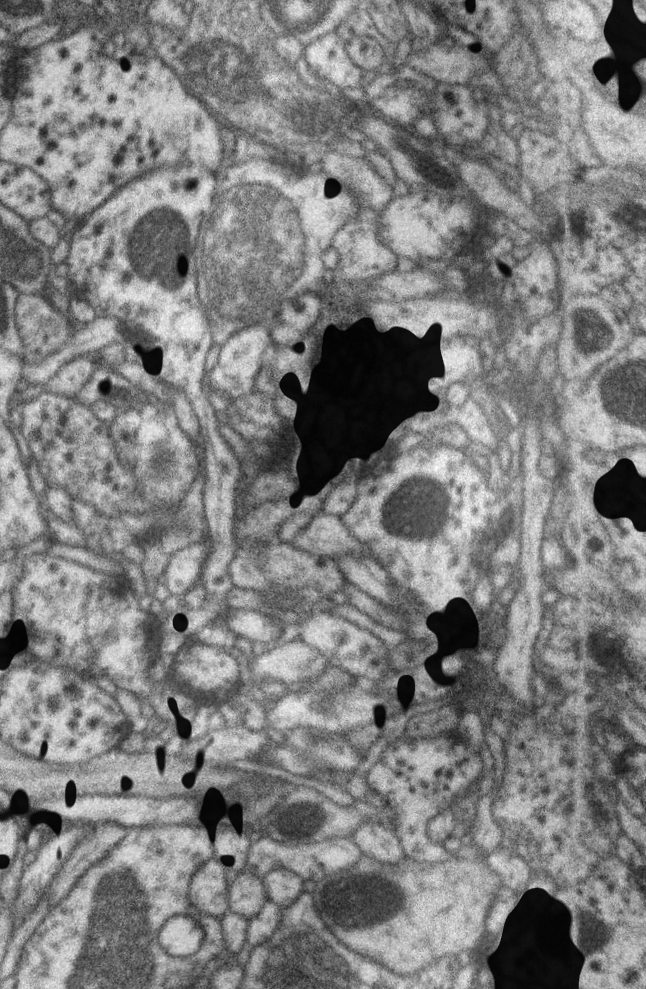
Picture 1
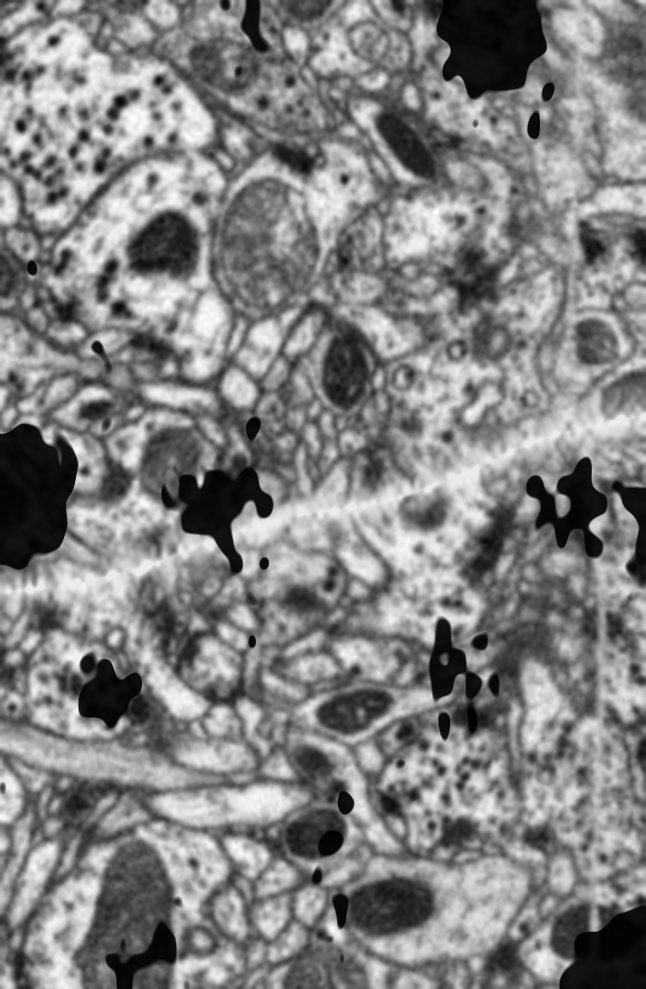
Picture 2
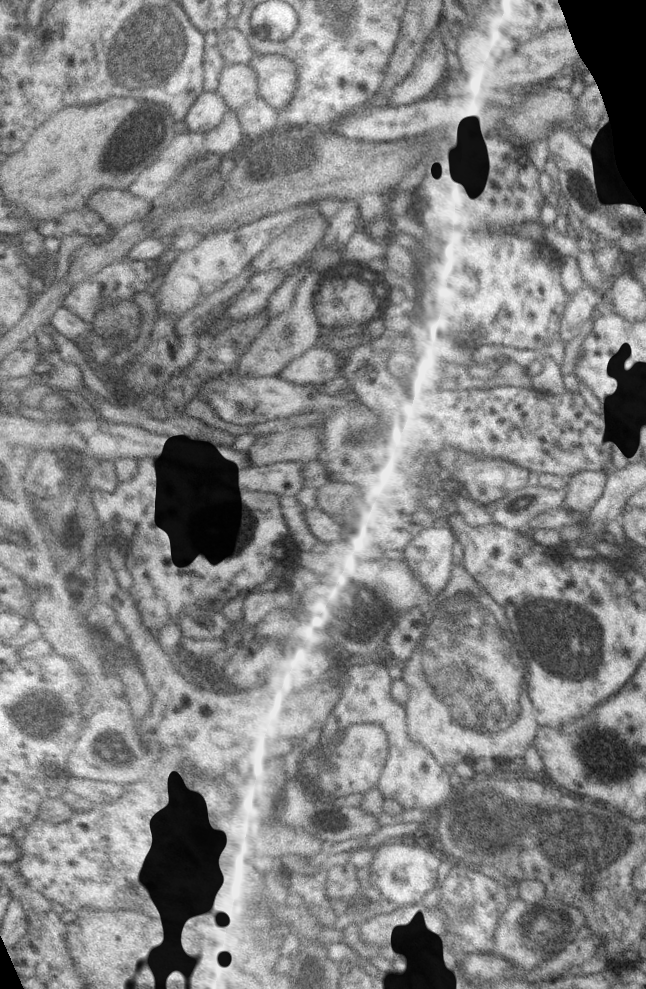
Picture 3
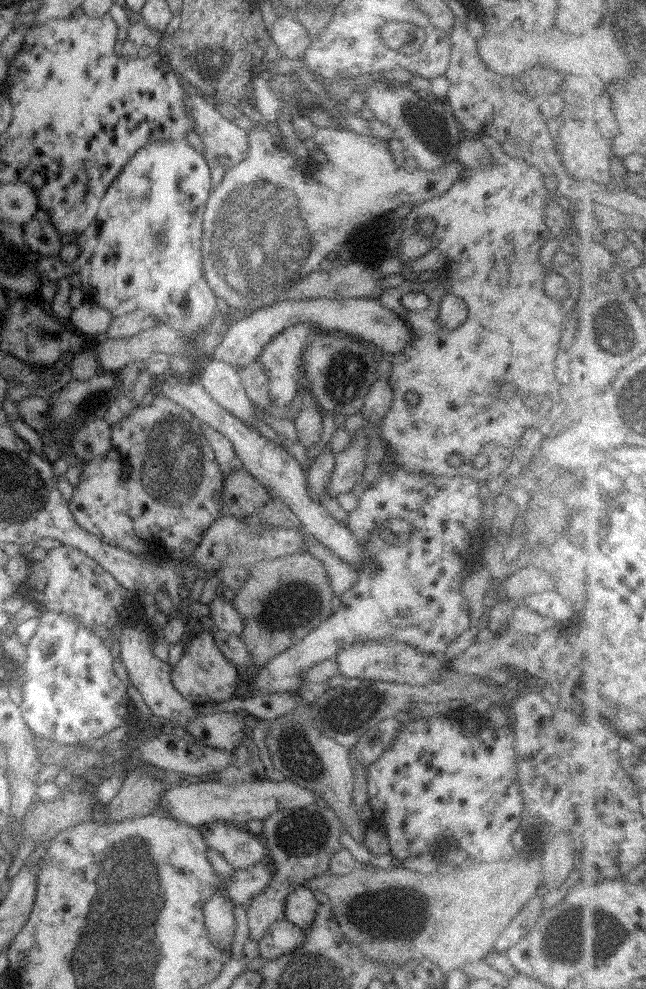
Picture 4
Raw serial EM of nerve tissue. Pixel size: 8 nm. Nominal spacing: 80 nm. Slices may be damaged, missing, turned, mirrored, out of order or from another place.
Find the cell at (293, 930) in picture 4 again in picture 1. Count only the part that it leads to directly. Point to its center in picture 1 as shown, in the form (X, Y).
(265, 922)

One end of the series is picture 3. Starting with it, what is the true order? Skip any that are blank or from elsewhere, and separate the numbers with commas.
3, 1, 2, 4

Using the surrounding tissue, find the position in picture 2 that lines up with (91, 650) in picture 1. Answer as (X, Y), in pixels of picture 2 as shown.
(110, 634)

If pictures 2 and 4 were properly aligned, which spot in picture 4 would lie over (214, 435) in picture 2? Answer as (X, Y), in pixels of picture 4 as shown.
(207, 436)

